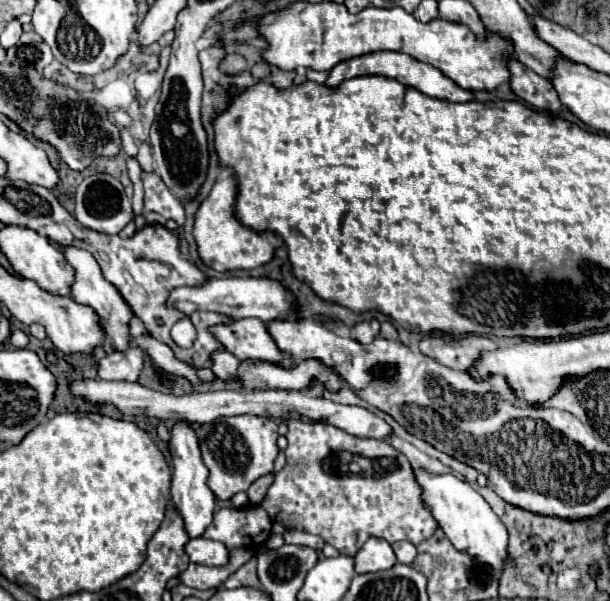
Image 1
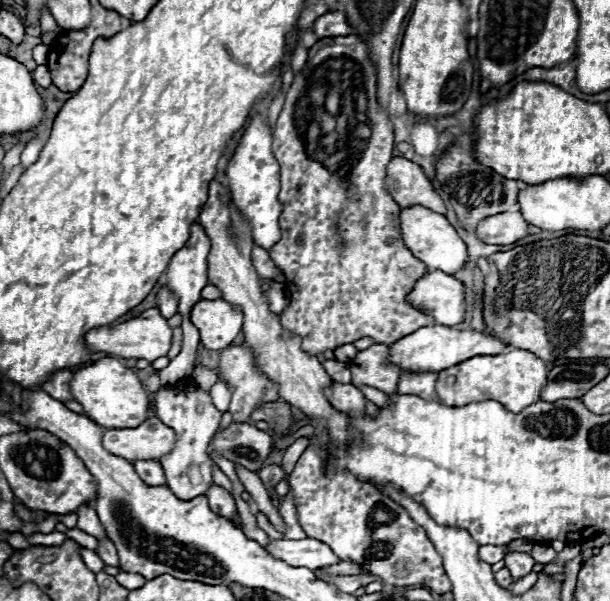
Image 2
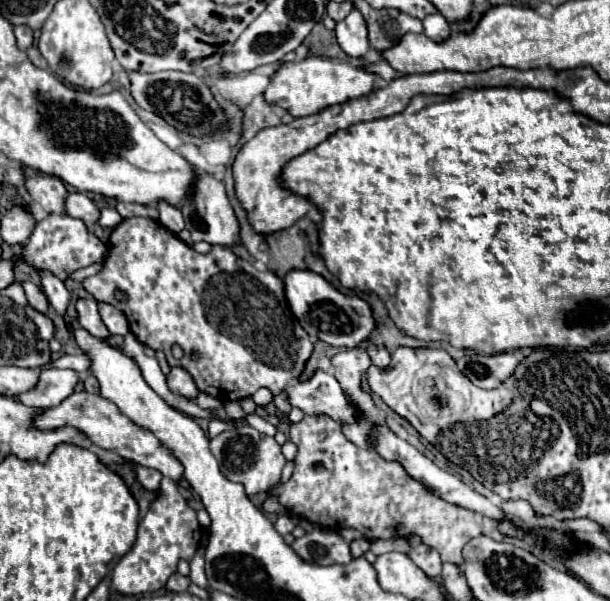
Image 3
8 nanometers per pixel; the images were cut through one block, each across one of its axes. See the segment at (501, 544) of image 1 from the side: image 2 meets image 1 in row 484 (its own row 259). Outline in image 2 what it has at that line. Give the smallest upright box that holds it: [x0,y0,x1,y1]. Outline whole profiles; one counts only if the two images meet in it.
[400,206,470,276]

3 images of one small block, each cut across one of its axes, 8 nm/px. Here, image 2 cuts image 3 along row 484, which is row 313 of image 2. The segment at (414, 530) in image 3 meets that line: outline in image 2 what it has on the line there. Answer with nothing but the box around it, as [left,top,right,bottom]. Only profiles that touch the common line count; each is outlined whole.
[268,36,434,356]

